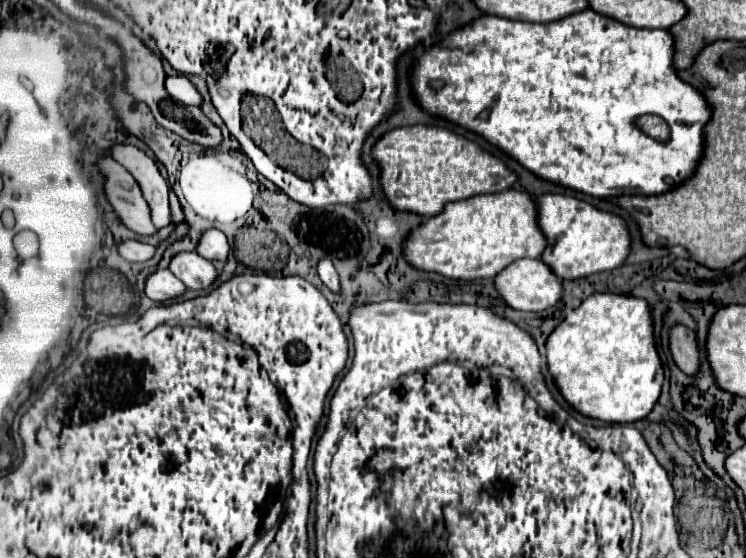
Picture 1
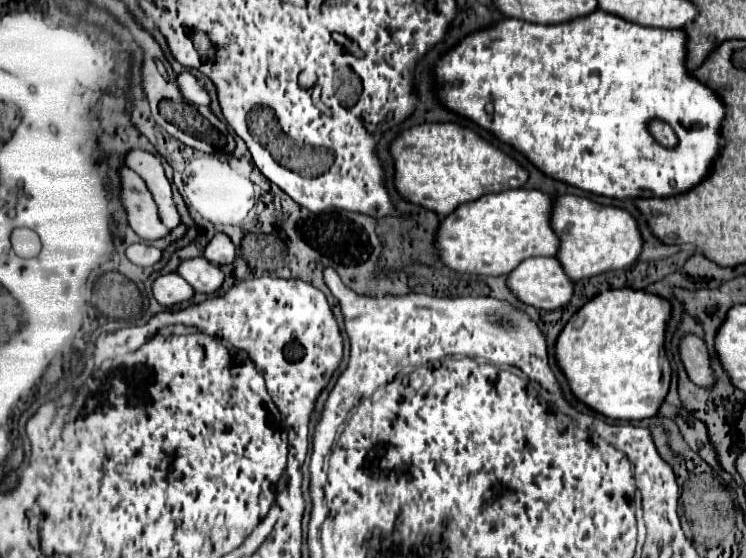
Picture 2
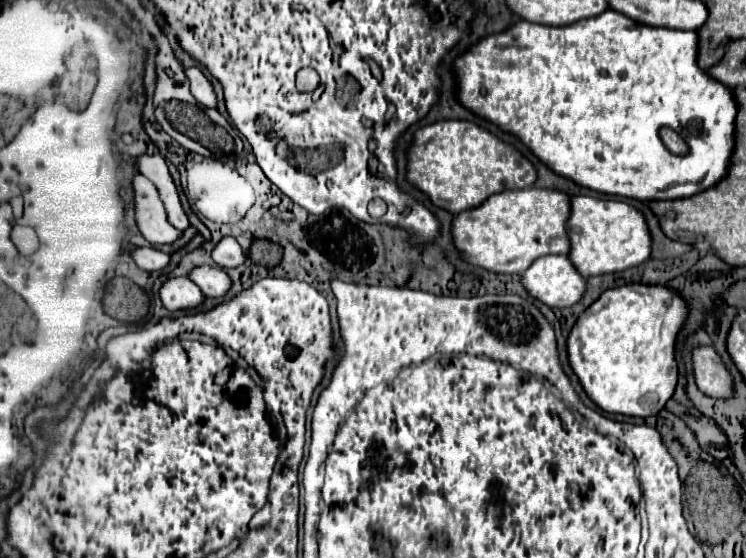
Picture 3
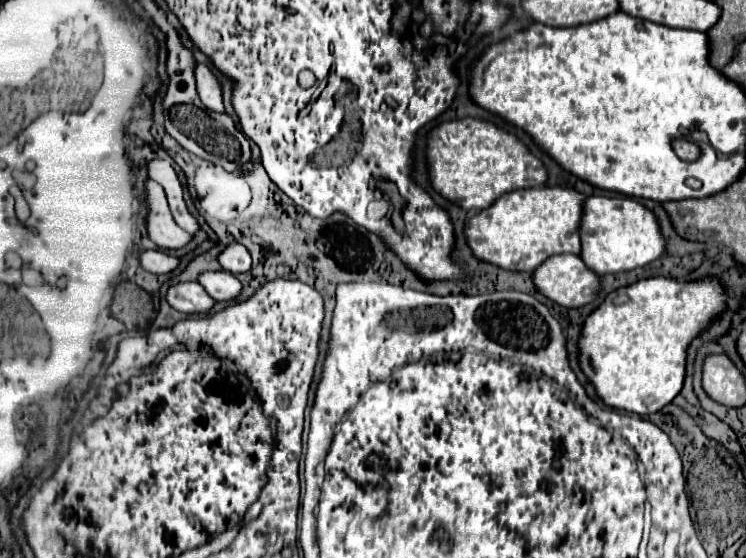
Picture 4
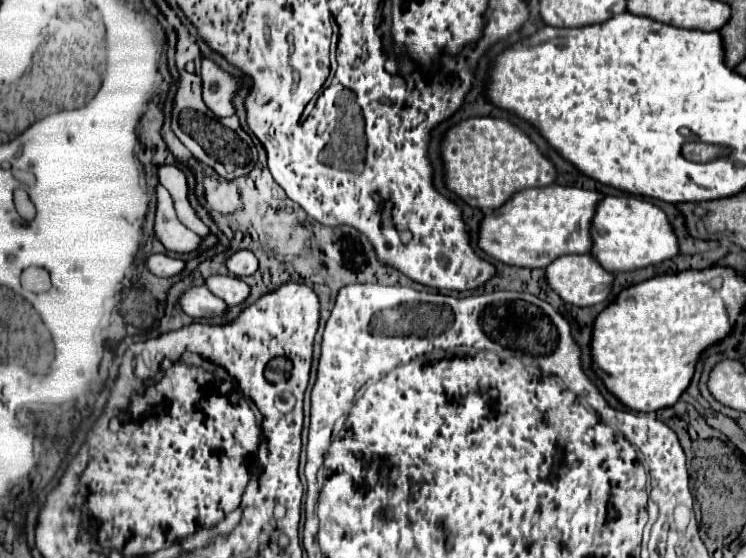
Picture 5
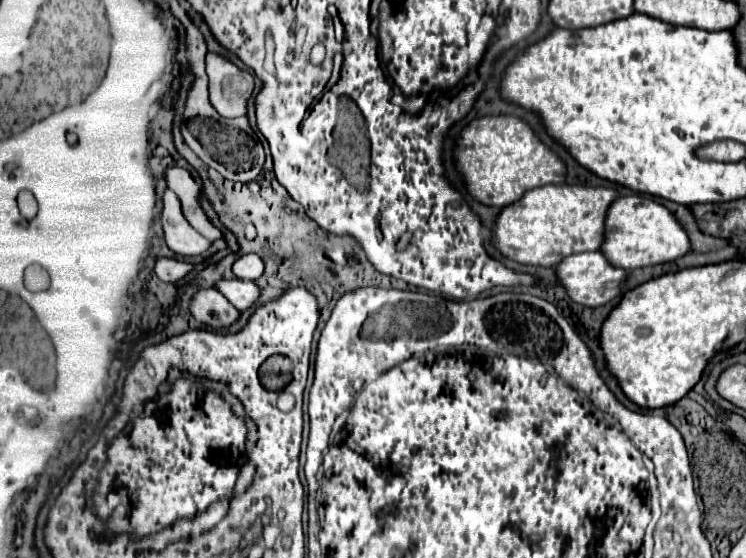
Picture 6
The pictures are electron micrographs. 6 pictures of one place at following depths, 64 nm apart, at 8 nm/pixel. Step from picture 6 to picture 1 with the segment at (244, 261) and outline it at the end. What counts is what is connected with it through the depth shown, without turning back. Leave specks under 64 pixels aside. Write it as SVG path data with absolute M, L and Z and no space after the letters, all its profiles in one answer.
M212 228L212 230L208 230L208 232L202 236L202 240L198 242L198 250L196 250L196 252L198 252L202 258L206 258L206 260L226 262L230 250L232 250L232 246L230 246L226 234L220 232L220 230L216 230L216 228Z

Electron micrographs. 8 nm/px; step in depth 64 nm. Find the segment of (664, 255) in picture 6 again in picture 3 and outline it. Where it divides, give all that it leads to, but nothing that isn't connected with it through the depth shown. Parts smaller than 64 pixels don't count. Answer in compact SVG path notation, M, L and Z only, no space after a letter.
M572 196L572 216L568 220L568 236L572 242L570 260L582 276L600 276L622 272L652 256L652 234L644 214L632 204L620 200L598 200L592 196Z

